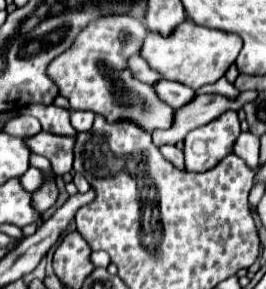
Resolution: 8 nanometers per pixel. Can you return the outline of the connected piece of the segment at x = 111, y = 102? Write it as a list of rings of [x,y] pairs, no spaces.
[[[97,19],[89,23],[87,29],[75,39],[75,45],[59,55],[49,69],[49,75],[59,87],[59,93],[69,99],[71,109],[87,109],[93,113],[101,113],[107,119],[139,119],[141,127],[153,129],[171,127],[173,109],[165,107],[151,91],[151,85],[145,85],[131,77],[125,63],[127,57],[139,53],[143,43],[143,35],[147,33],[145,25],[139,19]]]

